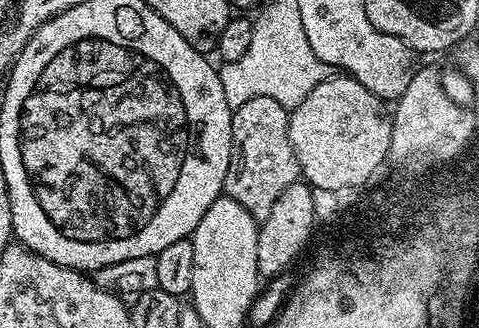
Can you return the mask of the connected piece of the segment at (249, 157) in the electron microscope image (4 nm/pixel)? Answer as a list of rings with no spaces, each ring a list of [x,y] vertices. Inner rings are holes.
[[[265,97],[250,99],[232,111],[232,150],[230,167],[224,180],[224,193],[242,203],[242,207],[246,207],[246,211],[250,211],[258,223],[270,215],[274,199],[278,199],[278,195],[282,195],[290,183],[302,177],[300,164],[290,143],[289,116],[289,110],[284,109],[282,103]]]

